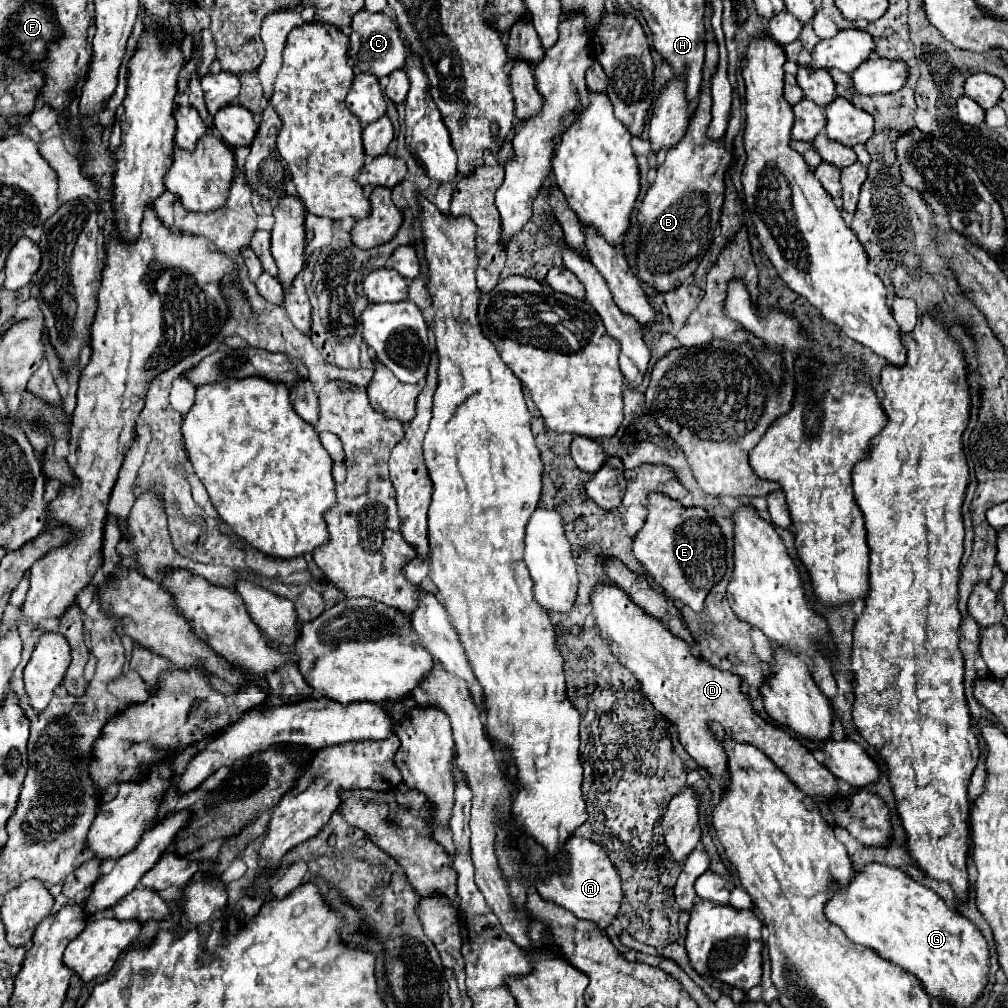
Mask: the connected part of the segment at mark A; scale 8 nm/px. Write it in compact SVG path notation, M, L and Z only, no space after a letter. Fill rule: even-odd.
M571 836L571 840L565 844L565 852L569 854L571 874L565 876L565 880L553 874L549 876L545 884L539 882L537 890L541 898L563 906L565 910L573 912L581 920L591 920L597 928L607 928L617 918L621 902L623 902L621 880L619 880L619 872L615 864L611 864L607 852L599 844L579 838L579 836Z

